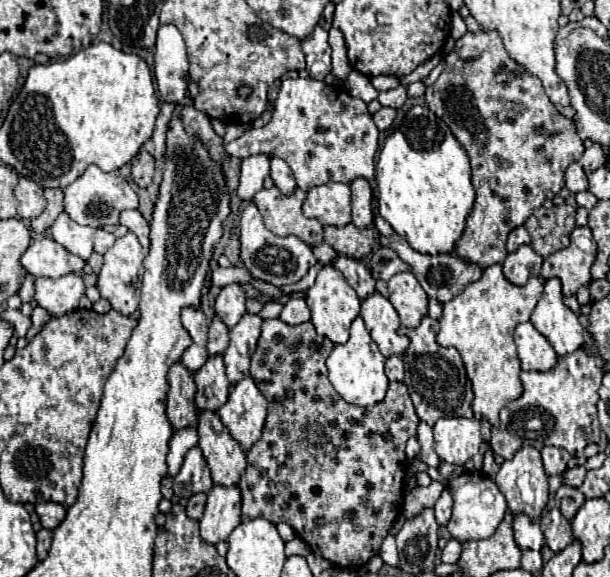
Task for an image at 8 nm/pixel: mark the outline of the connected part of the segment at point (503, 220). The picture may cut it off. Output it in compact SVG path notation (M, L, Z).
M480 31L480 33L466 33L462 39L458 39L456 45L454 45L454 49L452 49L452 51L448 53L448 57L446 57L446 67L444 67L444 71L440 73L440 77L436 79L436 83L430 85L430 87L426 89L426 95L424 95L424 97L426 97L428 109L430 109L436 117L440 117L440 119L452 129L454 137L464 145L464 149L468 151L470 163L472 163L472 181L474 181L474 187L476 187L476 201L474 201L472 215L468 217L468 225L466 225L466 229L464 229L464 235L462 235L462 239L456 243L456 249L452 251L452 255L466 257L468 261L478 263L478 265L482 265L482 267L490 267L490 265L494 265L494 263L502 263L502 261L506 259L506 255L508 255L508 253L506 253L506 237L508 237L508 233L510 233L512 229L516 229L518 225L524 225L526 217L530 217L532 211L544 203L546 195L548 195L548 199L554 199L554 195L560 193L560 189L564 187L564 171L566 171L566 167L568 167L570 163L578 161L578 159L582 157L582 153L584 153L582 139L578 137L578 133L576 133L576 129L574 129L574 123L572 123L568 117L564 117L562 113L558 113L558 109L550 103L550 99L546 97L542 85L538 85L538 81L534 81L534 77L530 77L530 75L522 69L522 65L518 65L516 61L512 61L512 59L508 57L508 53L506 53L506 49L504 49L502 39L498 37L498 33L486 33L486 31Z

